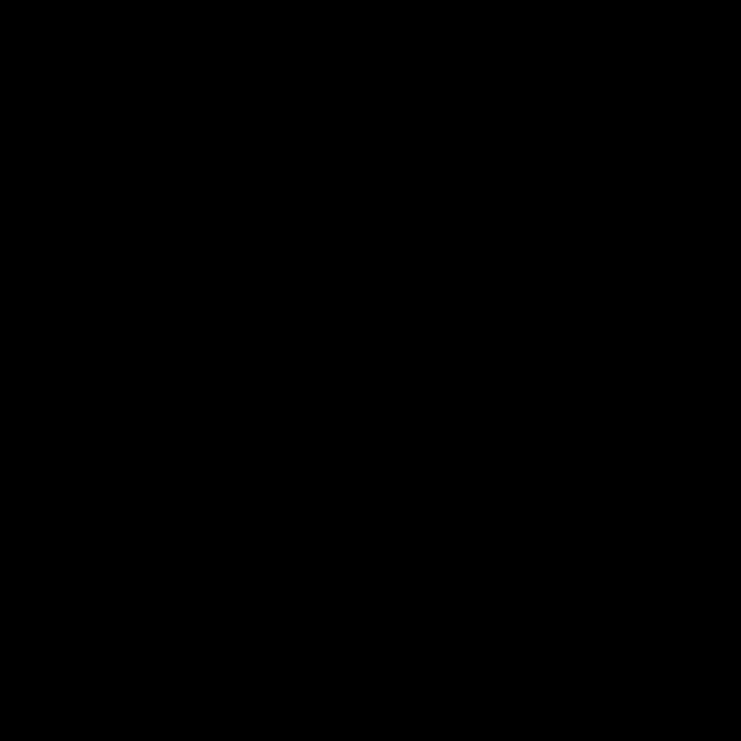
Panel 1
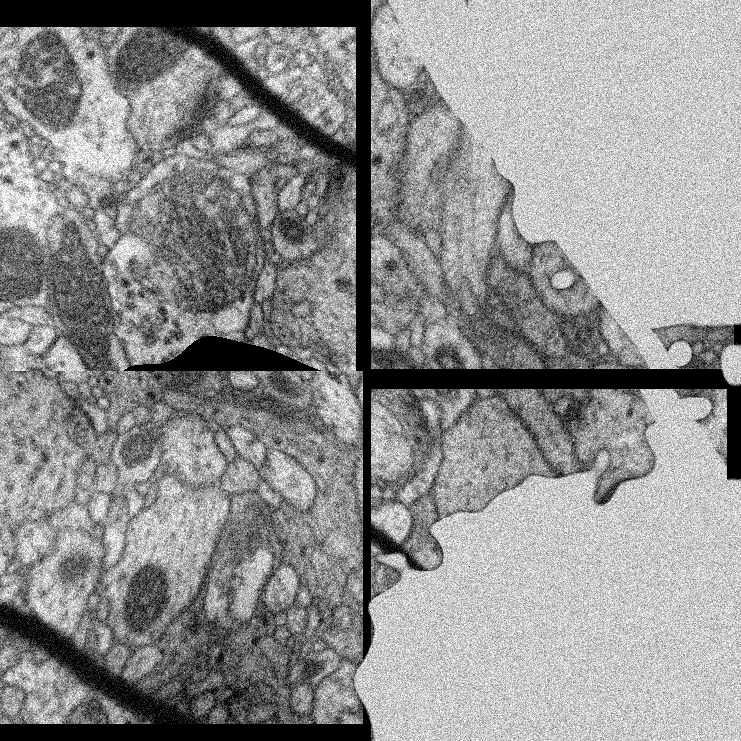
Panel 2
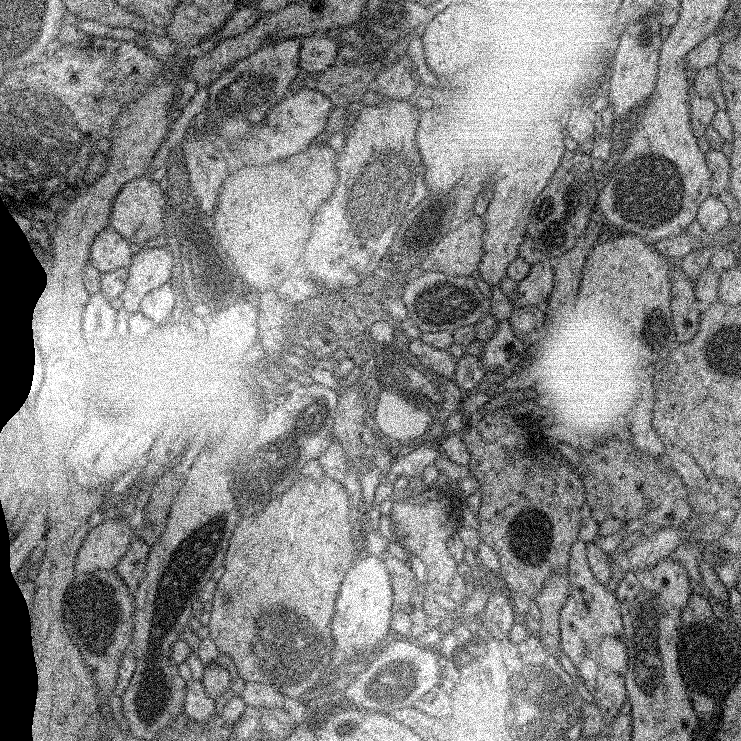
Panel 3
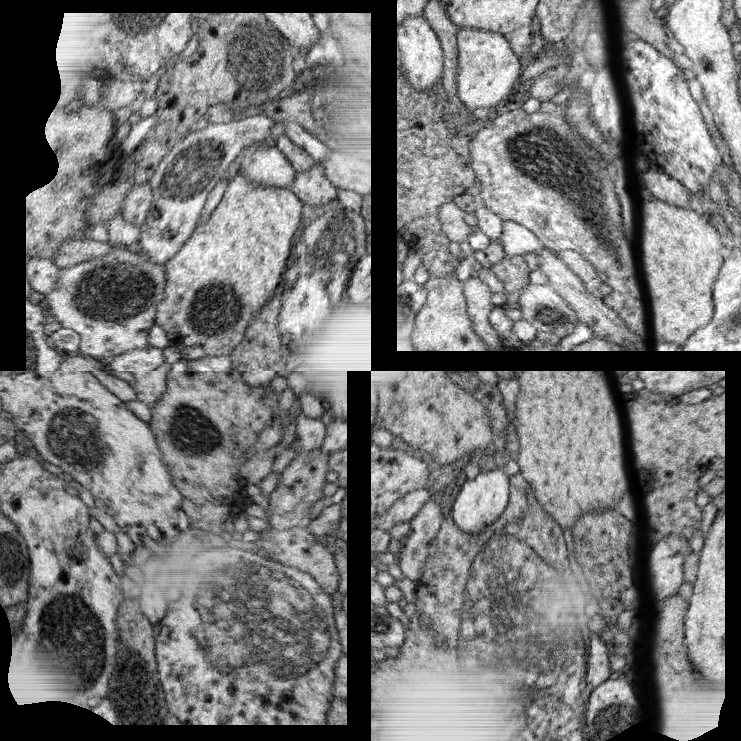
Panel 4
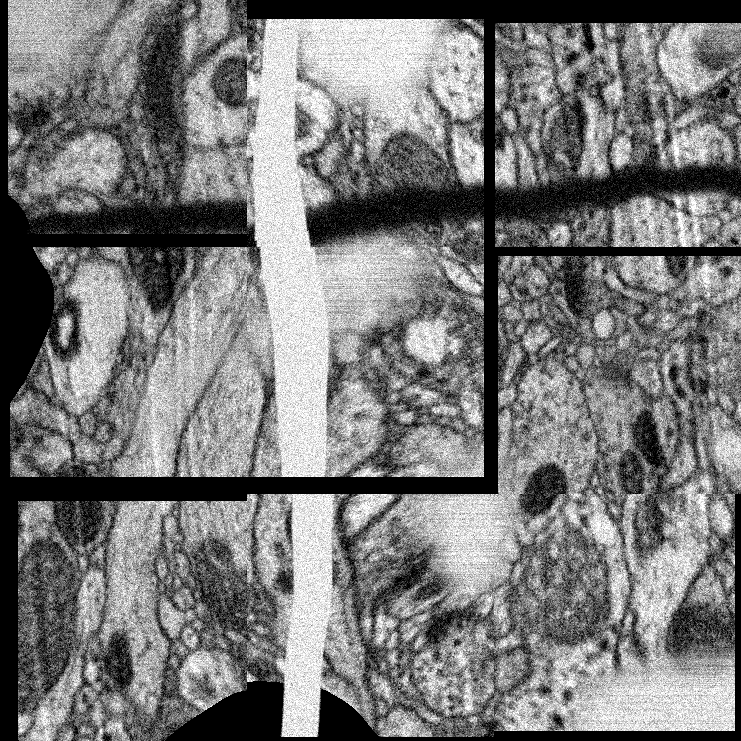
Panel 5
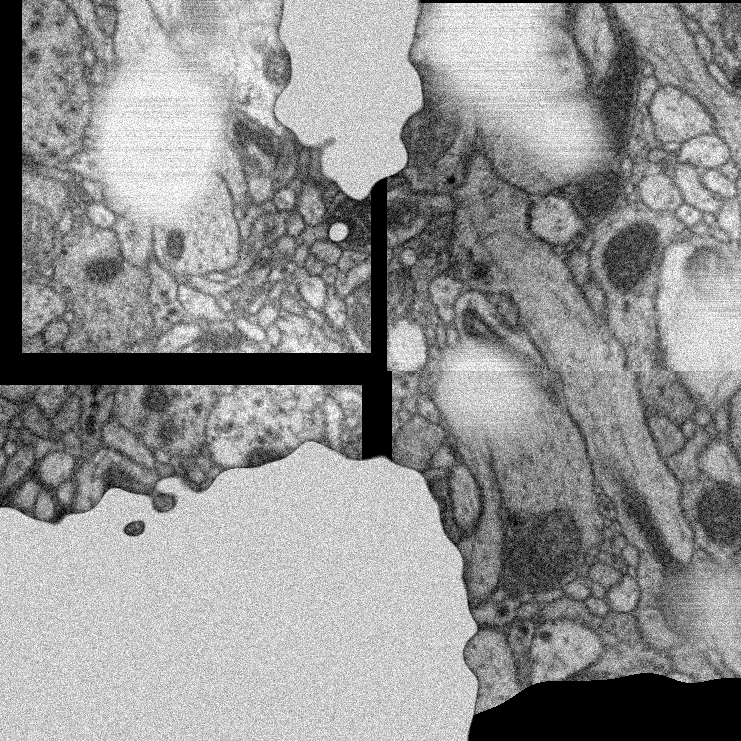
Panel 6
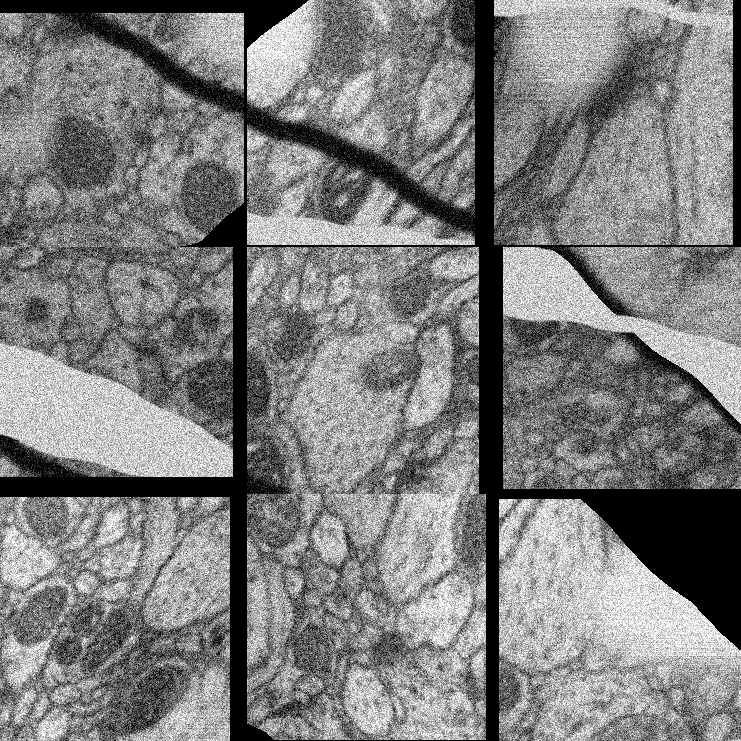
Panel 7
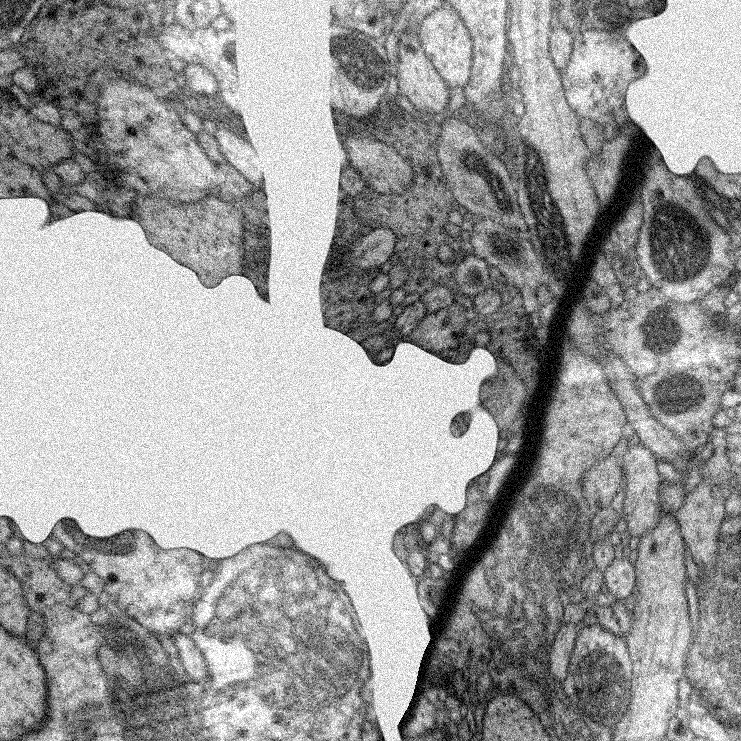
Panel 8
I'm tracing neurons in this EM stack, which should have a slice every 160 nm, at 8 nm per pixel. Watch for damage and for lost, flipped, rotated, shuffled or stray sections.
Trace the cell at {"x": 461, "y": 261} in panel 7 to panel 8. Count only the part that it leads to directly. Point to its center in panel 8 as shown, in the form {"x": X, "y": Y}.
{"x": 597, "y": 679}

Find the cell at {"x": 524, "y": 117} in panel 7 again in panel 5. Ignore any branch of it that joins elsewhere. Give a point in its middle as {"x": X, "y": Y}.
{"x": 92, "y": 163}

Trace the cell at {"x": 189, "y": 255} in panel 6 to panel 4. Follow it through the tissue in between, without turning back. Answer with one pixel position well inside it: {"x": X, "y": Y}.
{"x": 226, "y": 270}

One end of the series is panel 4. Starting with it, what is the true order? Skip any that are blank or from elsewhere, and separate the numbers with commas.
4, 2, 8, 5, 6, 3, 7

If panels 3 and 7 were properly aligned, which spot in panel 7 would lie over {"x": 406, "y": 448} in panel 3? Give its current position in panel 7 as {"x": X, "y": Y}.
{"x": 639, "y": 373}

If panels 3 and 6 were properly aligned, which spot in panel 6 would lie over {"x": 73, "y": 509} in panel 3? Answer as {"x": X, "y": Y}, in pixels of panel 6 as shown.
{"x": 739, "y": 403}

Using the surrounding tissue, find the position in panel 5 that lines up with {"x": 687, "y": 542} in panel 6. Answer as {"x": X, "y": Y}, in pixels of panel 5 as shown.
{"x": 109, "y": 552}

